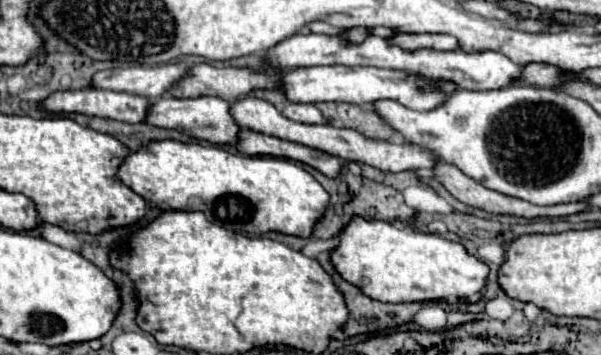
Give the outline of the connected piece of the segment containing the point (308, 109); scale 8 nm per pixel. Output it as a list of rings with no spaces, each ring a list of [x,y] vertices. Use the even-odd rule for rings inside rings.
[[[287,103],[283,109],[283,115],[297,123],[323,123],[323,115],[315,105],[303,105],[303,103]]]

